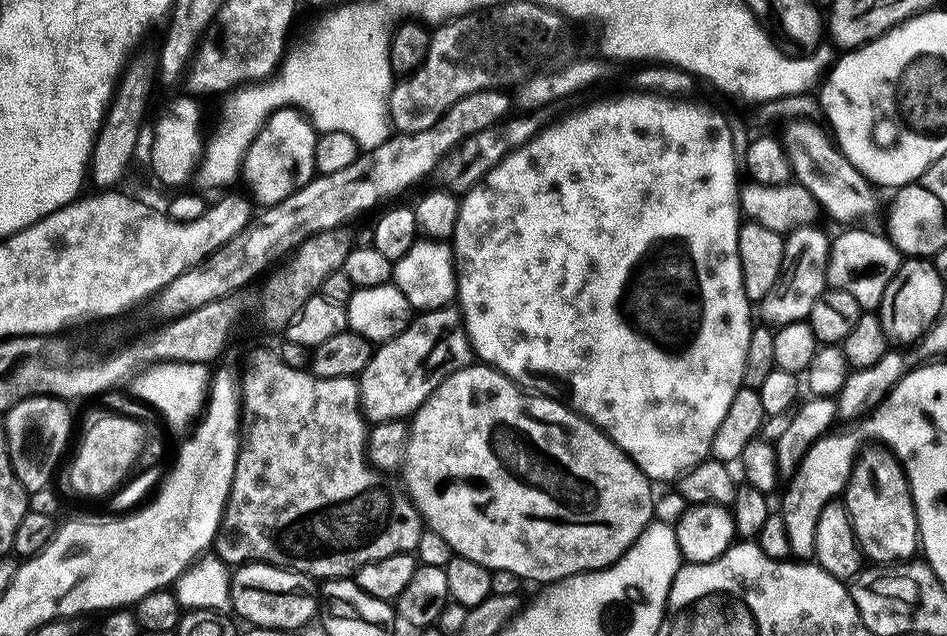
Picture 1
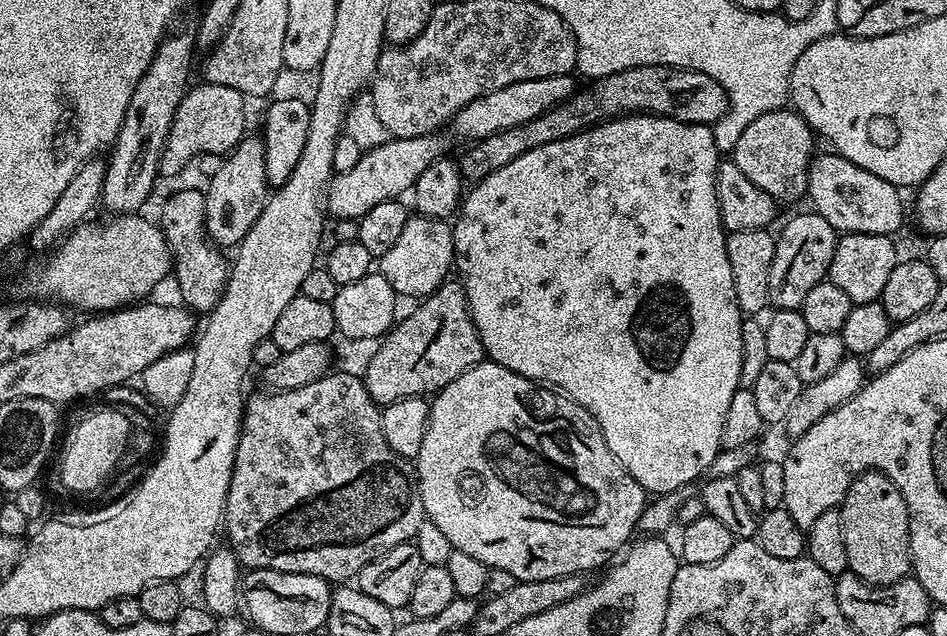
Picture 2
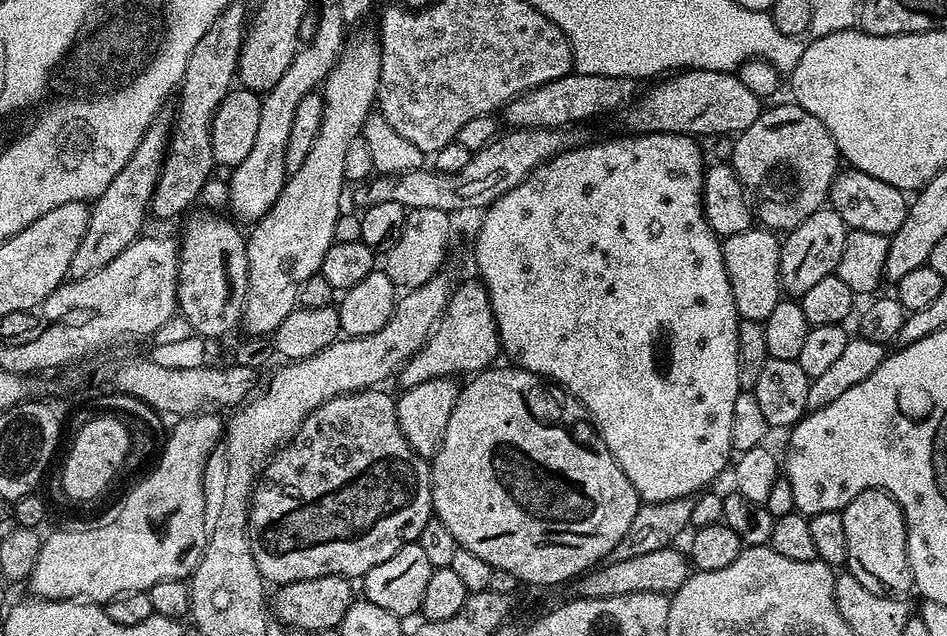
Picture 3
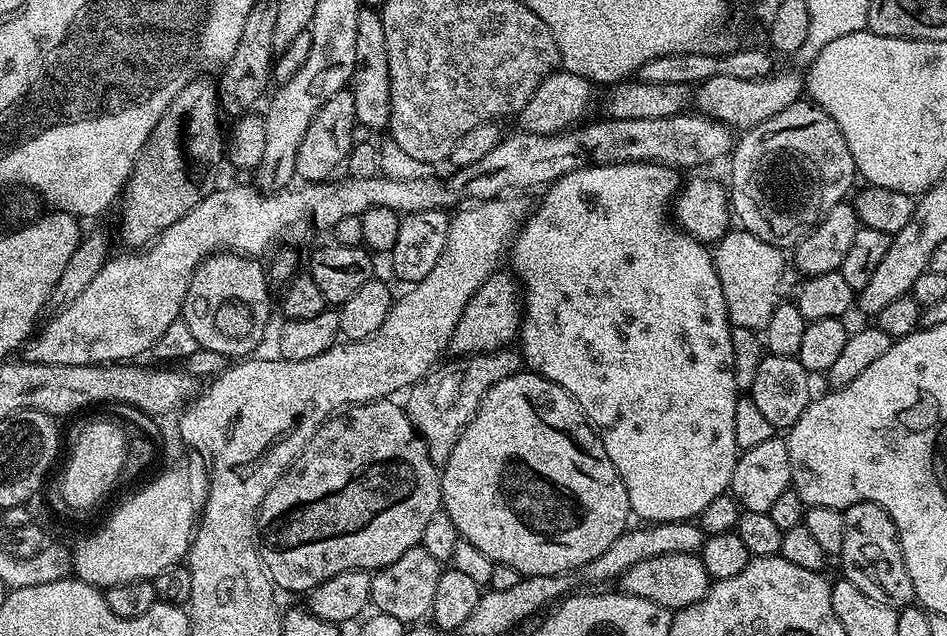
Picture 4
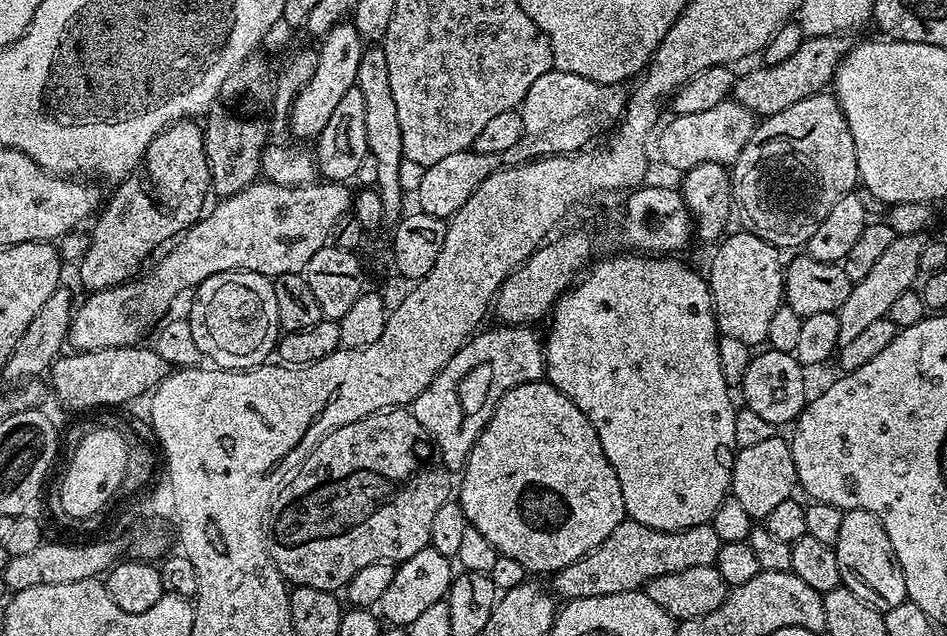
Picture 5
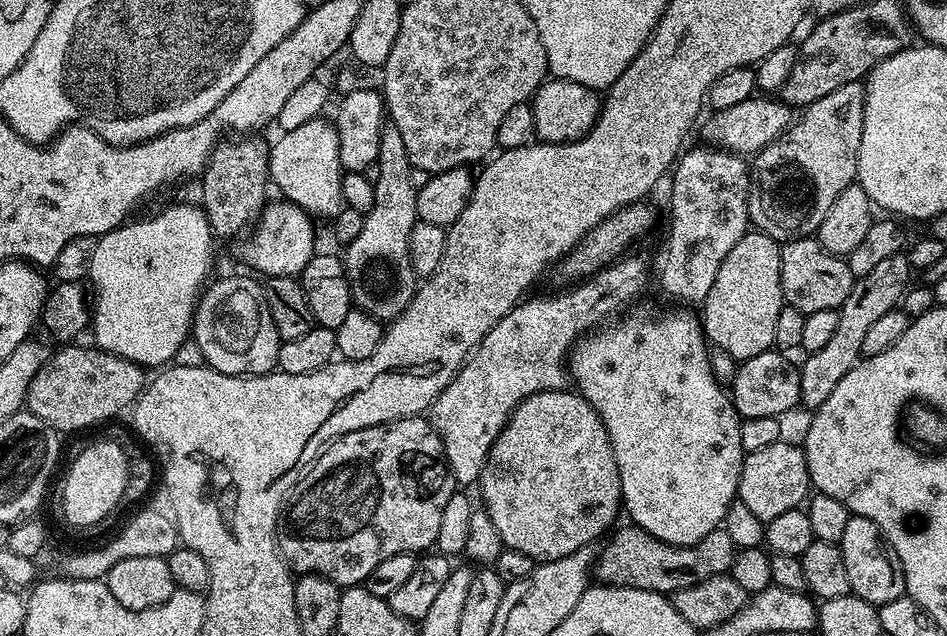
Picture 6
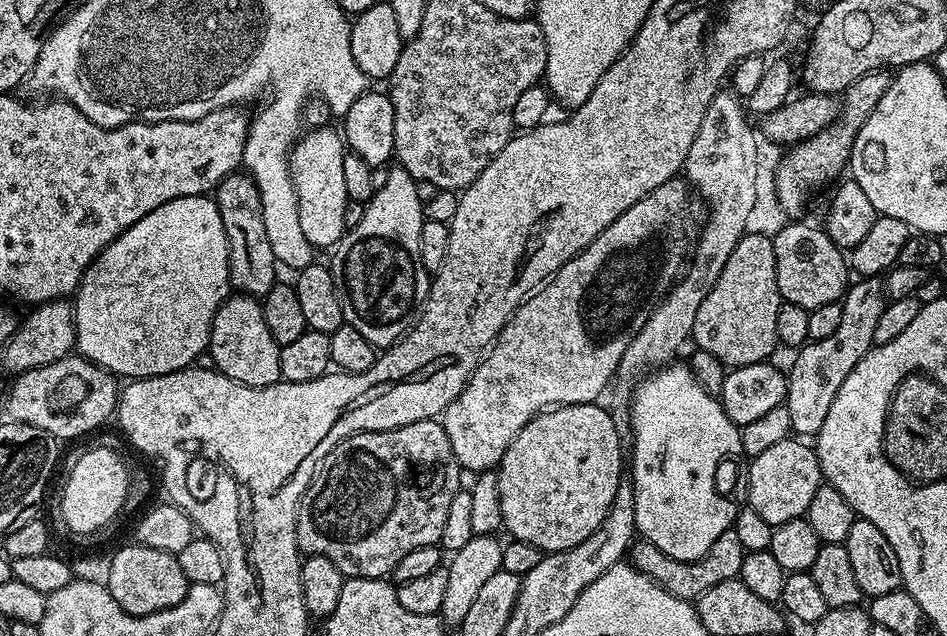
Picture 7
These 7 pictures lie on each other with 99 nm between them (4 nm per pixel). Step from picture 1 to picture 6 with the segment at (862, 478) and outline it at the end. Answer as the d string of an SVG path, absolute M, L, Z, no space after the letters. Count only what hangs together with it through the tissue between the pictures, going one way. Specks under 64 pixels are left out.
M849 515L839 546L846 574L850 577L851 595L877 606L894 602L894 598L905 595L907 578L900 568L898 554L870 518Z

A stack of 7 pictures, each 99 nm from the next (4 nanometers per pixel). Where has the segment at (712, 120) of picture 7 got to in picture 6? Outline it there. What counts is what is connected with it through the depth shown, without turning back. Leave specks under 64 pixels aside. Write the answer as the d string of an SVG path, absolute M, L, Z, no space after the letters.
M689 147L670 172L672 225L668 228L668 249L664 252L664 265L660 268L660 288L670 299L676 300L672 302L684 306L699 305L706 294L710 294L718 266L722 266L726 254L734 250L738 238L742 238L750 228L749 161L723 148L703 147Z

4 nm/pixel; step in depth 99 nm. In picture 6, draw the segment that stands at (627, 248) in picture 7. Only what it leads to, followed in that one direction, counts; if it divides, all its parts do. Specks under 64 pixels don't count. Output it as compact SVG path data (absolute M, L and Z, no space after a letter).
M632 255L621 256L589 276L587 280L565 287L568 288L565 292L556 292L553 296L536 296L533 300L521 300L497 322L494 330L486 334L486 338L482 338L482 342L465 360L455 378L444 387L442 394L438 394L430 409L430 419L433 430L440 436L444 447L444 459L448 461L448 470L457 485L475 485L479 481L486 458L498 434L504 429L512 411L523 400L539 392L554 392L569 387L570 377L566 365L572 345L581 336L627 313L631 309L628 307L643 294L644 287L648 284L648 264L642 257Z

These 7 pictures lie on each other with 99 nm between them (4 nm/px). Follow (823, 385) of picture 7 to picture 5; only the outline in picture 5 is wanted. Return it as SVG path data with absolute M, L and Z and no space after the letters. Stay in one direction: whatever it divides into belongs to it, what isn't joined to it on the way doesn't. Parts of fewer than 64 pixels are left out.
M923 235L896 236L890 247L882 253L882 258L872 269L867 272L866 278L855 281L850 290L850 298L842 302L838 313L838 342L840 345L851 342L873 322L885 319L890 306L901 294L906 294L913 287L912 284L921 275L920 263L922 262L922 250L926 243Z

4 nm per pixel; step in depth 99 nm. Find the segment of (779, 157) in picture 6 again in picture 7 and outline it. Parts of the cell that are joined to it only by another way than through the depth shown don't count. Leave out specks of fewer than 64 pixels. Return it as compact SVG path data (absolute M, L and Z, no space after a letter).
M884 70L858 78L858 82L854 82L843 92L838 118L816 136L801 140L785 151L788 153L781 158L780 165L776 168L776 200L788 218L803 217L800 215L807 210L808 199L812 192L819 190L820 183L823 180L835 181L841 175L839 172L849 167L854 138L858 138L858 130L862 130L866 118L870 118L870 114L878 106L878 98L886 94L889 79L889 73Z

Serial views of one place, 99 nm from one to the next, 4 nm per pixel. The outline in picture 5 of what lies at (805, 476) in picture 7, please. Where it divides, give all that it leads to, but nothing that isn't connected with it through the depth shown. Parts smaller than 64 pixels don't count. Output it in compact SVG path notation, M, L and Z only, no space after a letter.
M777 434L766 438L766 442L757 442L754 446L746 446L739 449L732 463L732 487L730 489L731 499L737 500L753 518L766 518L770 510L774 510L782 502L793 499L797 491L796 471L794 470L794 454L792 453L791 443L782 438L783 435Z

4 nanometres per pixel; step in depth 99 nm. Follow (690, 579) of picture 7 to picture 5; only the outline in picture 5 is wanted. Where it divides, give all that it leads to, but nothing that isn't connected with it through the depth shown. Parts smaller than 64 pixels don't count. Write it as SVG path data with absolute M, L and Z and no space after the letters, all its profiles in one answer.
M625 518L621 524L614 526L607 538L602 538L602 542L594 546L594 550L578 558L578 562L570 562L570 566L551 573L550 588L564 602L638 592L654 578L662 578L662 574L678 574L678 570L690 570L690 566L715 565L720 545L718 533L710 522L690 526L682 532L667 532Z

